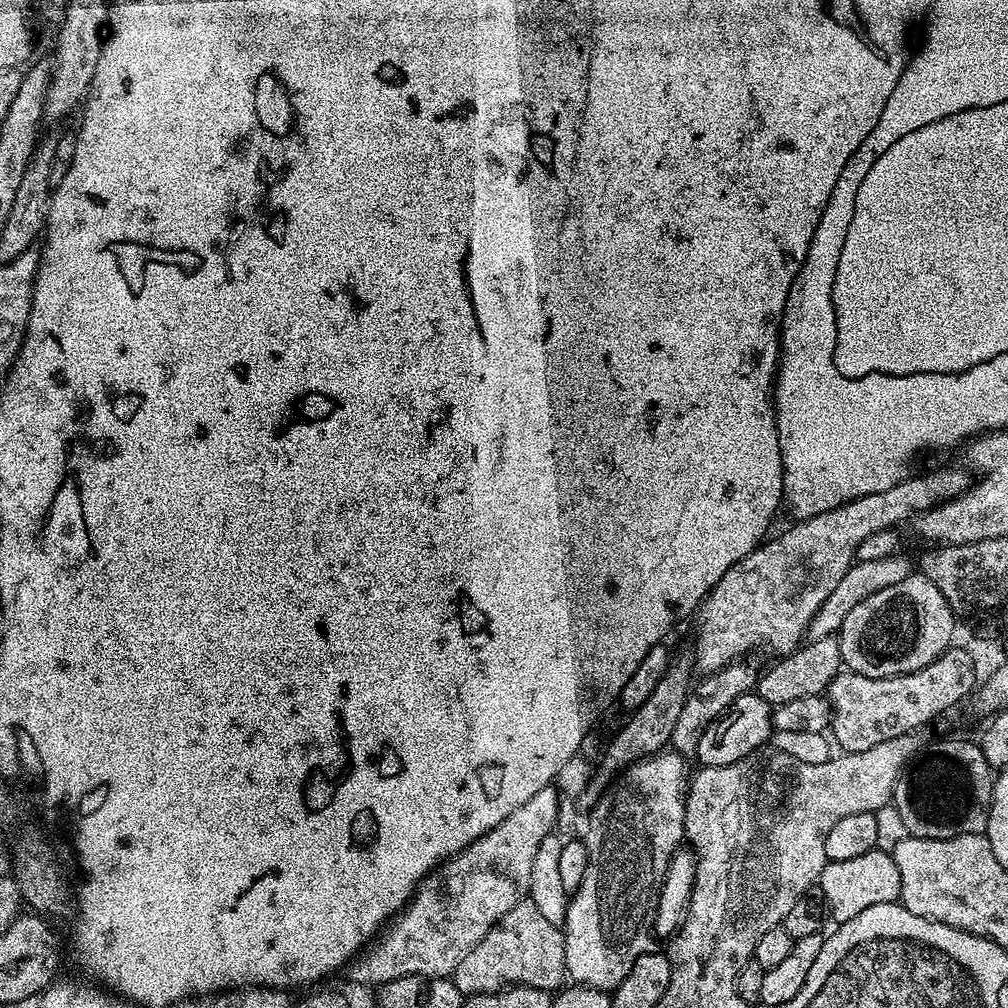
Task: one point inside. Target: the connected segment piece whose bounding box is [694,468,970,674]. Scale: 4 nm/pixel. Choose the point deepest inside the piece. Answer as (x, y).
(768, 600)

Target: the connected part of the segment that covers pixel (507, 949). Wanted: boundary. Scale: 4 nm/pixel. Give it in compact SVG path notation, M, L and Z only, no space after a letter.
M525 898L488 931L482 942L468 951L450 978L454 986L464 992L465 997L477 996L483 992L499 992L501 988L517 984L552 992L559 989L566 980L563 931L554 922L546 922L538 906Z

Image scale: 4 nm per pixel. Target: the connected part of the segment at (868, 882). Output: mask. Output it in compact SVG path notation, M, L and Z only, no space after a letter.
M873 850L859 858L846 858L846 862L830 860L818 881L818 892L824 897L827 915L831 919L833 916L837 925L850 922L850 918L862 914L862 910L870 910L870 906L897 903L901 890L902 878L898 878L898 866L891 851Z

